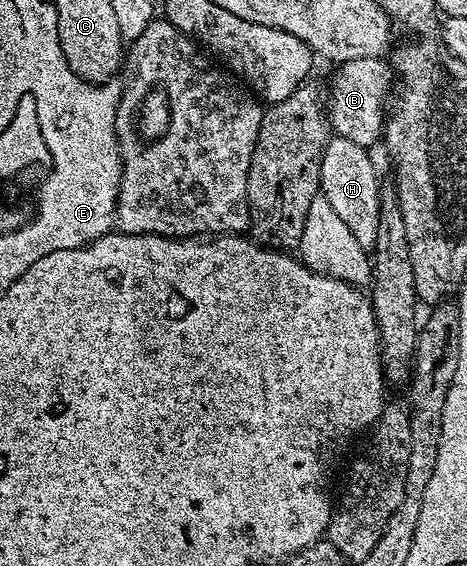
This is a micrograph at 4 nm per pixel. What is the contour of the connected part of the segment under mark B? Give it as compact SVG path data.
M348 57L341 62L342 65L330 77L330 93L328 89L328 100L324 108L329 120L331 130L337 136L344 139L350 139L356 144L365 147L376 146L376 137L378 135L378 104L382 100L383 89L386 89L387 83L392 80L392 69L389 64L385 65L382 57Z

